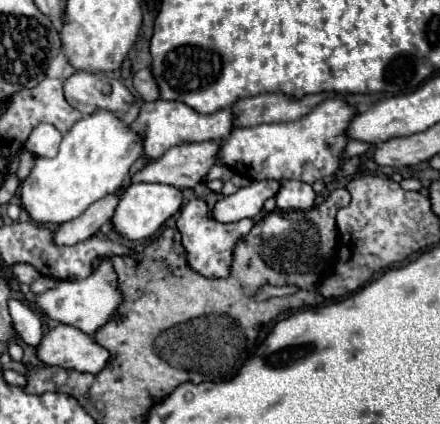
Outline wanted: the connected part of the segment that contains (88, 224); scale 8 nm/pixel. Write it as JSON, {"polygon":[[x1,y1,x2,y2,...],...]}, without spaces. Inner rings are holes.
{"polygon":[[119,188,117,192,109,194,109,196,103,196,101,200,93,202,79,218,75,220,69,220,65,224,61,224,57,228,57,234,55,234,55,242,57,244,77,244,89,236,93,236,95,232,99,232,99,228,111,220,117,204,119,204,119,198,123,194,125,188]]}

